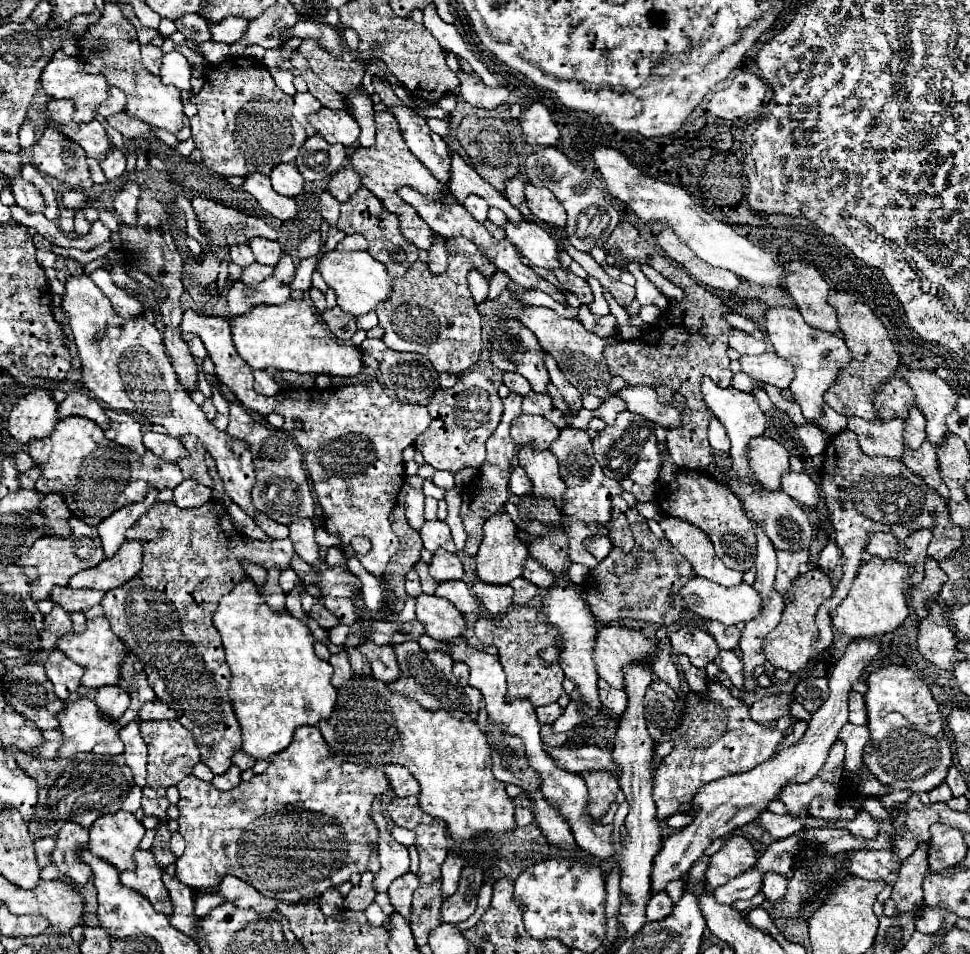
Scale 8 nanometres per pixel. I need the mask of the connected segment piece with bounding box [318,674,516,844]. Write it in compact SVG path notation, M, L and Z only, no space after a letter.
M354 674L354 678L350 678L338 690L338 706L334 708L332 718L328 718L328 722L320 722L318 728L330 750L334 750L334 754L338 754L342 760L368 768L384 766L386 762L406 766L420 782L420 810L424 814L442 818L456 844L464 844L466 840L484 836L488 832L502 836L504 832L516 828L512 798L506 794L504 782L496 780L492 774L492 750L488 746L486 734L478 728L476 722L456 720L446 710L428 712L412 698L390 692L386 684L376 680L374 676L364 678Z

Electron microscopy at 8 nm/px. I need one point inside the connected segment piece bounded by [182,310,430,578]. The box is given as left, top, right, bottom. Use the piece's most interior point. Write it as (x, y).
(353, 446)

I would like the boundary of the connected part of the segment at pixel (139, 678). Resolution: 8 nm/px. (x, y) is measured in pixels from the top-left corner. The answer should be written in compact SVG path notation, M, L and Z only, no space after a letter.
M126 650L126 662L122 662L122 674L120 674L120 682L118 682L132 698L132 704L130 708L118 718L118 724L120 726L128 726L130 722L134 720L140 720L138 718L138 710L150 700L154 702L156 700L156 694L154 690L148 686L148 680L146 680L146 674L142 670L142 664L138 662L138 658L134 658L134 654L130 650Z

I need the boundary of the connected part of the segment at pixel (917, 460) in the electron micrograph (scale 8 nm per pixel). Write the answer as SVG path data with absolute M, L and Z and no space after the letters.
M924 442L922 444L922 450L908 450L908 446L906 446L906 454L904 454L902 462L914 474L918 474L928 486L932 486L934 490L938 490L940 496L944 496L946 500L950 498L948 486L944 484L944 478L940 474L938 454L936 454L936 450L934 450L934 446L930 442Z

